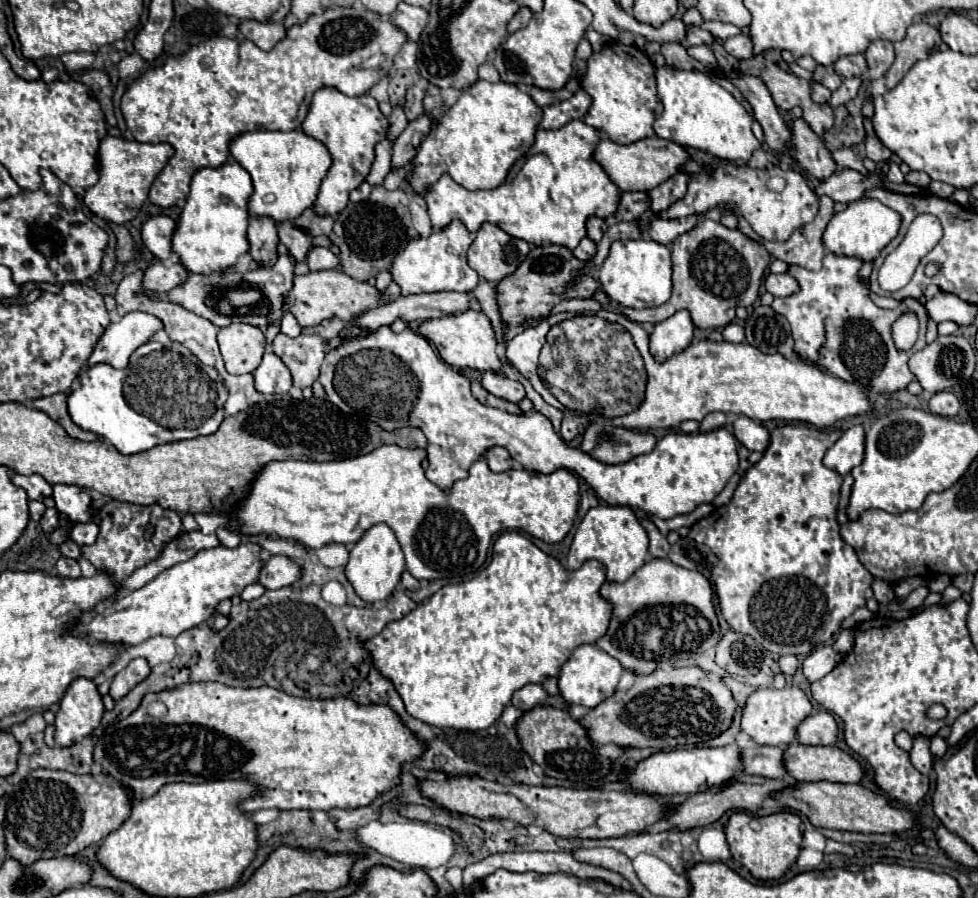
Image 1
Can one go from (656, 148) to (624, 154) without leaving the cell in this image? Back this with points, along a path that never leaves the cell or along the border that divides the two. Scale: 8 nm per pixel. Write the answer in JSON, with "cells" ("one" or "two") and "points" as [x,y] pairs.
{"cells":"one","points":[[635,151]]}

